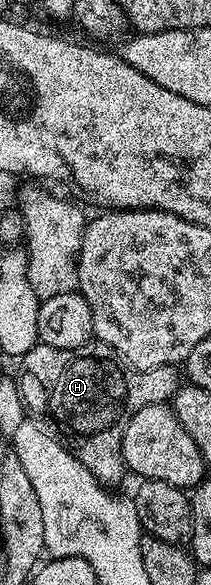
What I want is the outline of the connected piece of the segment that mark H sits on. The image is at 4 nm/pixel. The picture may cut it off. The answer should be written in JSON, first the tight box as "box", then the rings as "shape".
{"box":[18,342,182,486],"shape":[[[38,342],[25,356],[19,357],[18,364],[21,368],[18,387],[25,409],[36,408],[35,415],[44,416],[40,417],[43,423],[67,452],[74,454],[74,458],[78,458],[78,462],[82,462],[82,466],[86,466],[86,470],[94,474],[97,482],[105,486],[116,486],[112,484],[126,476],[122,458],[122,434],[126,426],[130,426],[130,418],[134,418],[134,414],[138,414],[142,406],[171,401],[182,387],[181,373],[175,367],[158,366],[143,370],[129,368],[122,363],[113,348],[99,342],[89,342],[74,350],[58,350],[54,346]]]}

